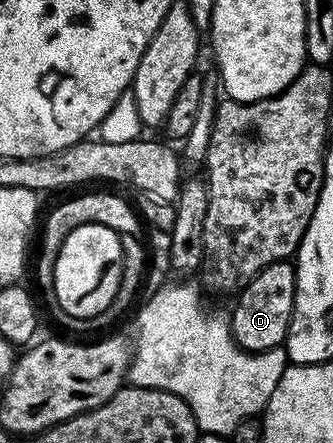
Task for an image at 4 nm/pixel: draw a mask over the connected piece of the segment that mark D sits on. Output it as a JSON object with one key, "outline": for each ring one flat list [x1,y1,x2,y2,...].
{"outline":[[289,260,272,262,260,270,236,295,237,307,231,313,233,340,254,354,270,350,284,343,289,335,289,321,293,319,293,305,297,295,297,271]]}

